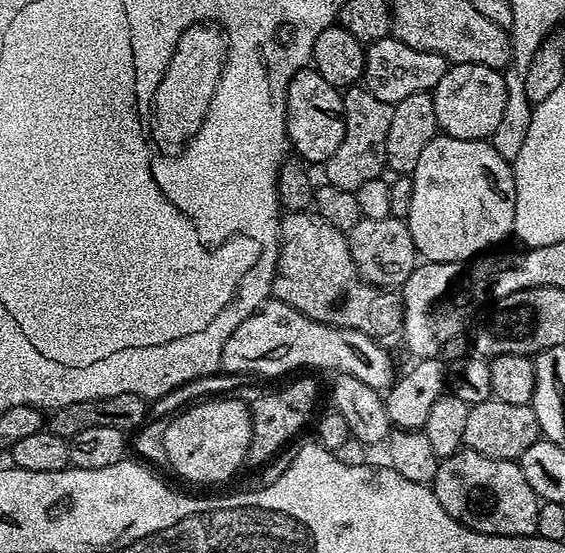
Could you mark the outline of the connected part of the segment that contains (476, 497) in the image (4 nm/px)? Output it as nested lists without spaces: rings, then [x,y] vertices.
[[[471,448],[461,450],[438,461],[432,487],[440,506],[464,526],[480,534],[497,536],[533,536],[536,533],[538,495],[528,486],[524,470],[517,460],[488,458]]]

